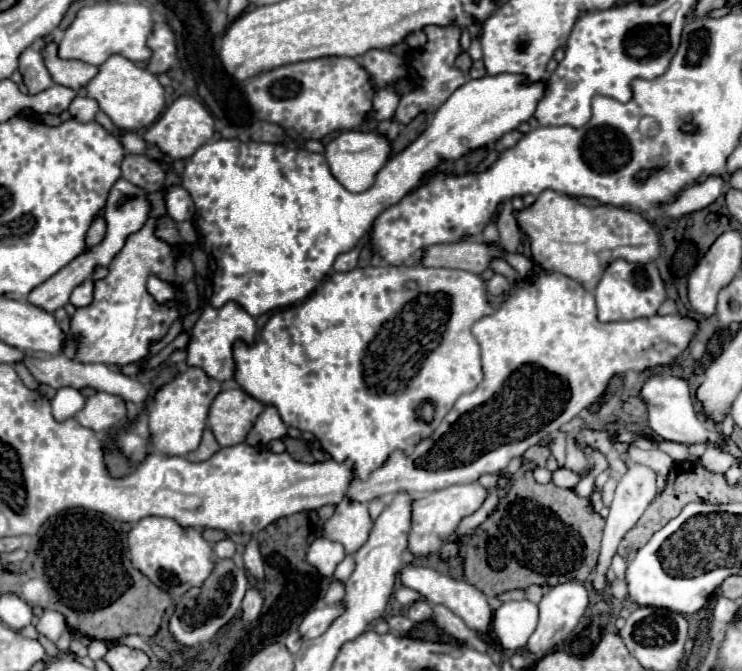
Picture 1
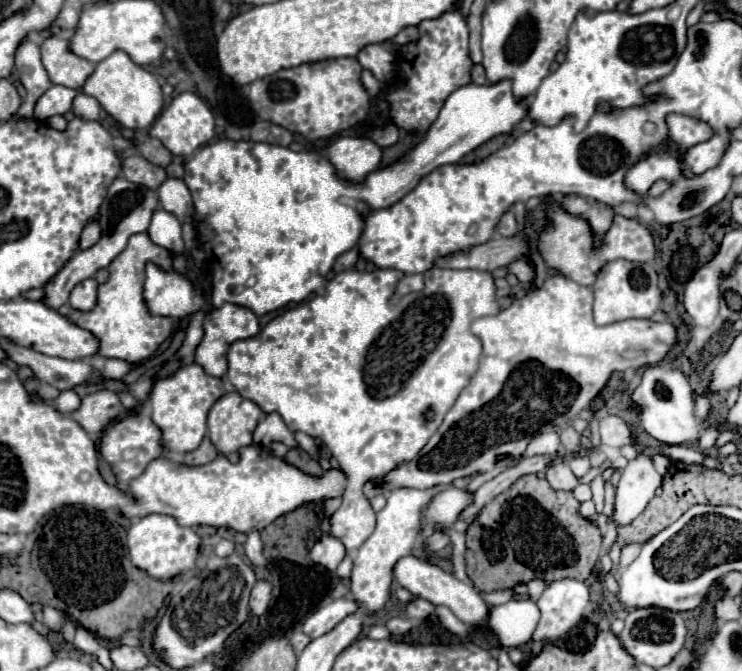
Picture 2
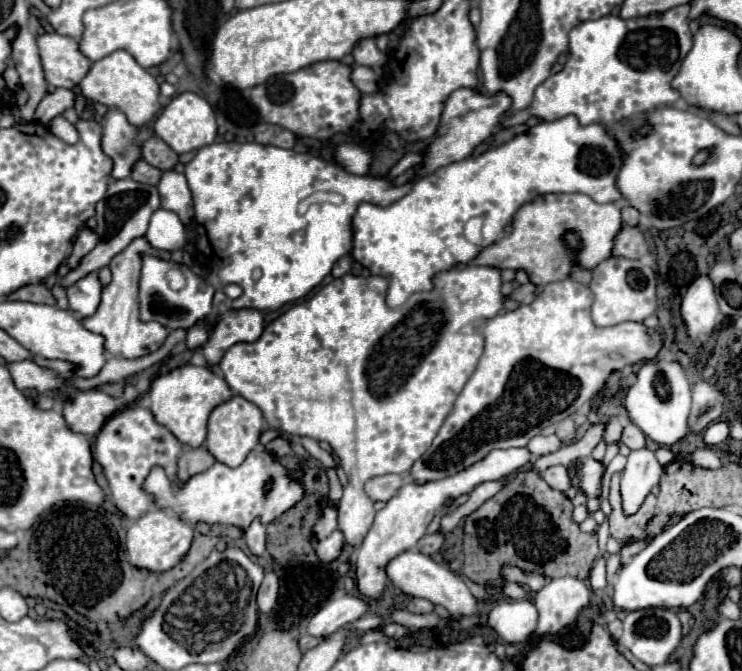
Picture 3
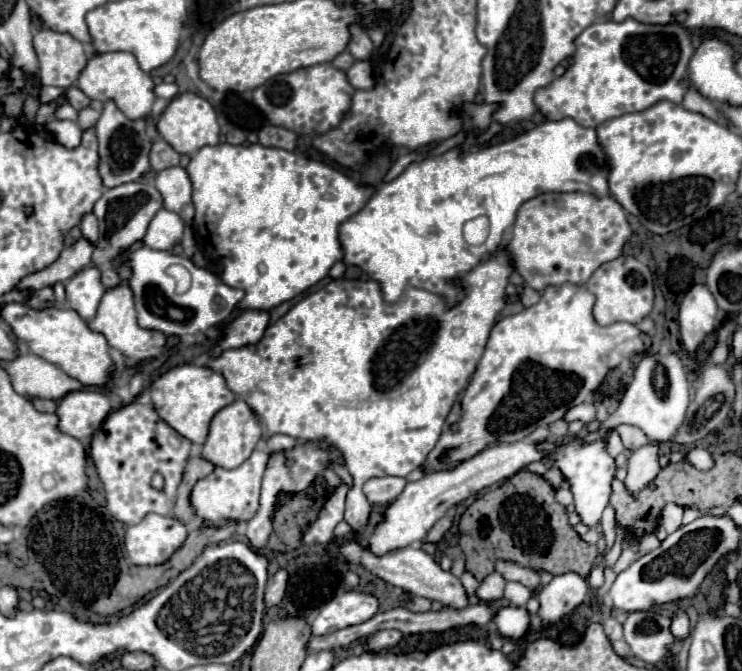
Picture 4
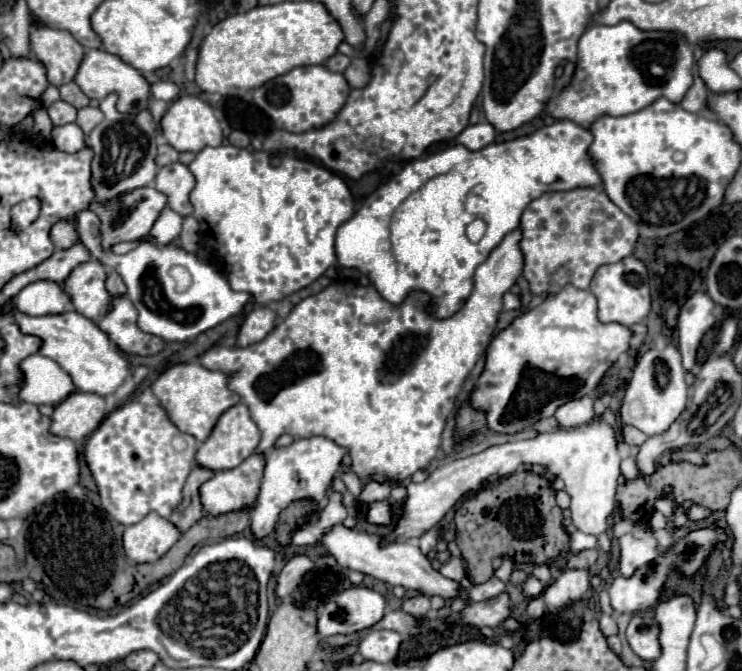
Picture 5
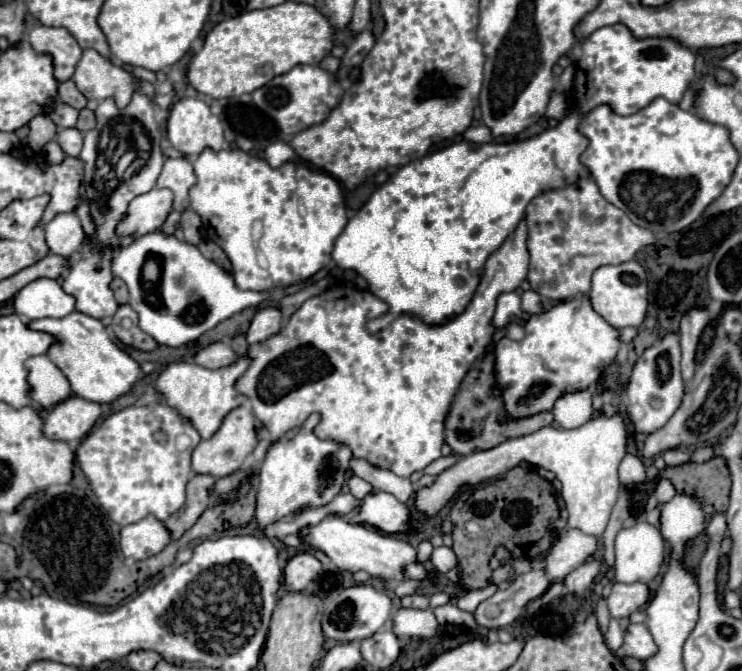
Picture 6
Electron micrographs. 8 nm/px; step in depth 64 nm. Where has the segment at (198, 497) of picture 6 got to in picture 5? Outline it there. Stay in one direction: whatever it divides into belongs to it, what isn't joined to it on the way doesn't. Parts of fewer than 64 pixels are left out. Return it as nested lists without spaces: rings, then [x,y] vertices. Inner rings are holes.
[[[196,466],[192,468],[190,476],[186,478],[186,484],[182,488],[182,502],[178,504],[178,508],[174,510],[174,514],[170,516],[170,520],[180,528],[180,530],[188,530],[192,524],[196,524],[202,516],[204,516],[204,510],[202,510],[202,504],[198,500],[198,488],[204,480],[210,480],[214,476],[212,470],[208,468],[202,468],[202,466]]]

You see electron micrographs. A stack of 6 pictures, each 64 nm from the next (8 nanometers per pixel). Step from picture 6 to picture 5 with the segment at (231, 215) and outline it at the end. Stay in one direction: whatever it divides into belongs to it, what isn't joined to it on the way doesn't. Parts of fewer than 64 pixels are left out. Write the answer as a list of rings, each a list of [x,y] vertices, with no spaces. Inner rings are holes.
[[[222,144],[216,148],[206,146],[188,166],[196,178],[192,206],[194,218],[200,224],[200,242],[212,248],[224,262],[230,288],[248,292],[256,306],[284,300],[318,280],[336,262],[334,238],[338,226],[354,214],[354,196],[340,174],[286,152],[278,156],[280,164],[274,166],[270,152]]]

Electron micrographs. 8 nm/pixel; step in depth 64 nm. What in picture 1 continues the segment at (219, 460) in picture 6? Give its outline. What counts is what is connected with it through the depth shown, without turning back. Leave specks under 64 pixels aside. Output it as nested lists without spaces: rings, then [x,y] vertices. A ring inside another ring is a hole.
[[[242,388],[222,390],[212,402],[208,426],[212,428],[220,446],[234,446],[244,442],[262,410],[264,404],[246,394]]]

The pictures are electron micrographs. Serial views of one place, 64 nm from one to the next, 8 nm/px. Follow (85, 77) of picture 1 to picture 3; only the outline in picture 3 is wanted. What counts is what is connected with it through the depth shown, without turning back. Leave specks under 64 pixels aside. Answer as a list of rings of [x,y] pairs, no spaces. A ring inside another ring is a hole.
[[[56,32],[38,36],[38,48],[46,82],[56,88],[76,88],[92,62],[78,50],[78,40]]]

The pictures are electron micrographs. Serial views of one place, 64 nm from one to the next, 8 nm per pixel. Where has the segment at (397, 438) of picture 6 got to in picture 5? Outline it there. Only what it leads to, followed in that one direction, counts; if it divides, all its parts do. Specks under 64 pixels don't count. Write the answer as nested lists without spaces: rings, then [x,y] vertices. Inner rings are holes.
[[[514,230],[510,232],[488,256],[488,260],[484,260],[484,264],[480,264],[474,272],[474,288],[472,288],[472,294],[468,296],[466,304],[460,308],[460,312],[452,314],[450,318],[434,318],[430,312],[428,312],[428,306],[432,304],[432,298],[426,294],[426,292],[410,292],[406,296],[406,300],[402,304],[390,304],[386,302],[378,290],[368,284],[368,286],[360,286],[360,284],[340,284],[340,282],[334,282],[330,286],[326,286],[322,292],[314,294],[314,296],[308,296],[304,298],[302,302],[298,302],[294,306],[294,310],[280,322],[276,324],[276,328],[262,340],[262,342],[256,342],[256,344],[250,344],[248,348],[224,348],[224,346],[214,346],[210,348],[202,358],[198,358],[198,362],[202,366],[206,366],[208,370],[220,370],[224,372],[230,382],[228,382],[228,388],[232,392],[236,392],[238,396],[242,396],[242,402],[250,408],[250,414],[252,414],[252,420],[256,422],[256,426],[260,428],[262,432],[262,440],[260,440],[260,446],[258,446],[258,452],[266,452],[268,448],[274,446],[276,438],[280,434],[290,434],[294,438],[310,438],[310,436],[326,436],[330,438],[332,442],[336,442],[338,446],[346,448],[350,458],[352,458],[352,472],[366,480],[366,478],[372,478],[372,476],[386,476],[386,478],[410,478],[416,470],[420,468],[426,468],[428,462],[432,458],[436,458],[438,450],[440,450],[440,438],[442,438],[442,430],[446,426],[446,420],[448,420],[448,414],[452,414],[454,410],[454,402],[456,402],[456,396],[466,380],[466,376],[470,374],[470,370],[476,366],[476,362],[480,360],[480,356],[484,354],[486,346],[490,344],[494,332],[496,332],[496,322],[498,322],[498,314],[502,310],[502,296],[514,286],[516,278],[522,276],[522,252],[518,248],[518,242],[520,242],[520,230]]]

